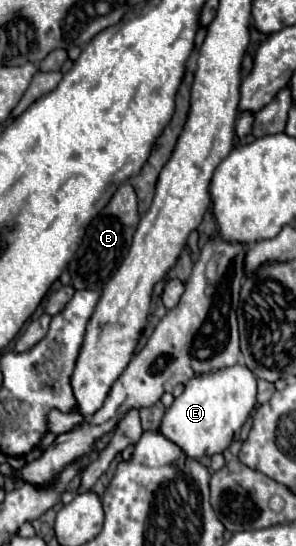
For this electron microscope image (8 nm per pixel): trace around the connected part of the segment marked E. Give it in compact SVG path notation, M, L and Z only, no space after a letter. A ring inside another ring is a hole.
M234 365L230 369L222 369L222 373L210 373L210 377L192 377L186 383L184 393L166 409L158 431L192 459L200 459L204 455L210 457L224 453L230 447L234 433L244 425L254 407L256 377L250 369Z

